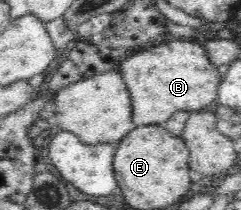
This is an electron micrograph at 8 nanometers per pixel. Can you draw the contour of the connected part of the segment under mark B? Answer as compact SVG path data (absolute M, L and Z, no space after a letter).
M194 39L163 42L138 49L126 57L118 70L132 99L132 121L142 125L164 125L176 112L200 112L217 99L222 76L208 58L205 47Z

